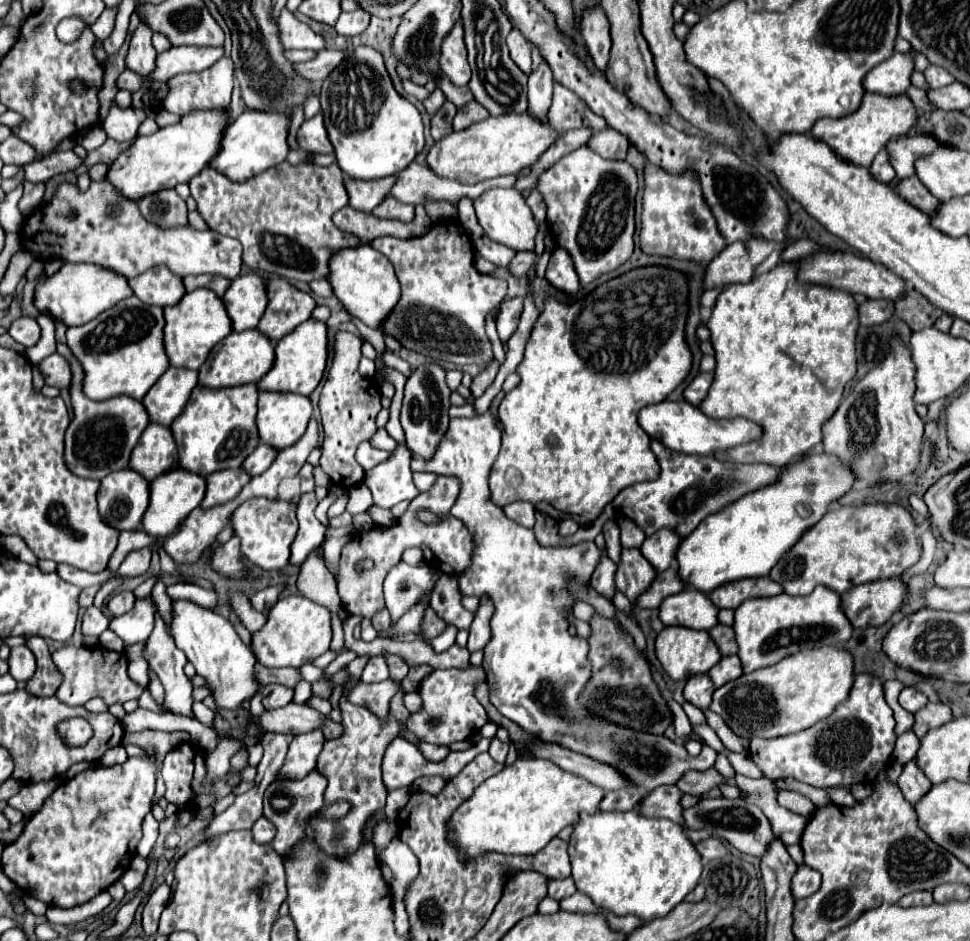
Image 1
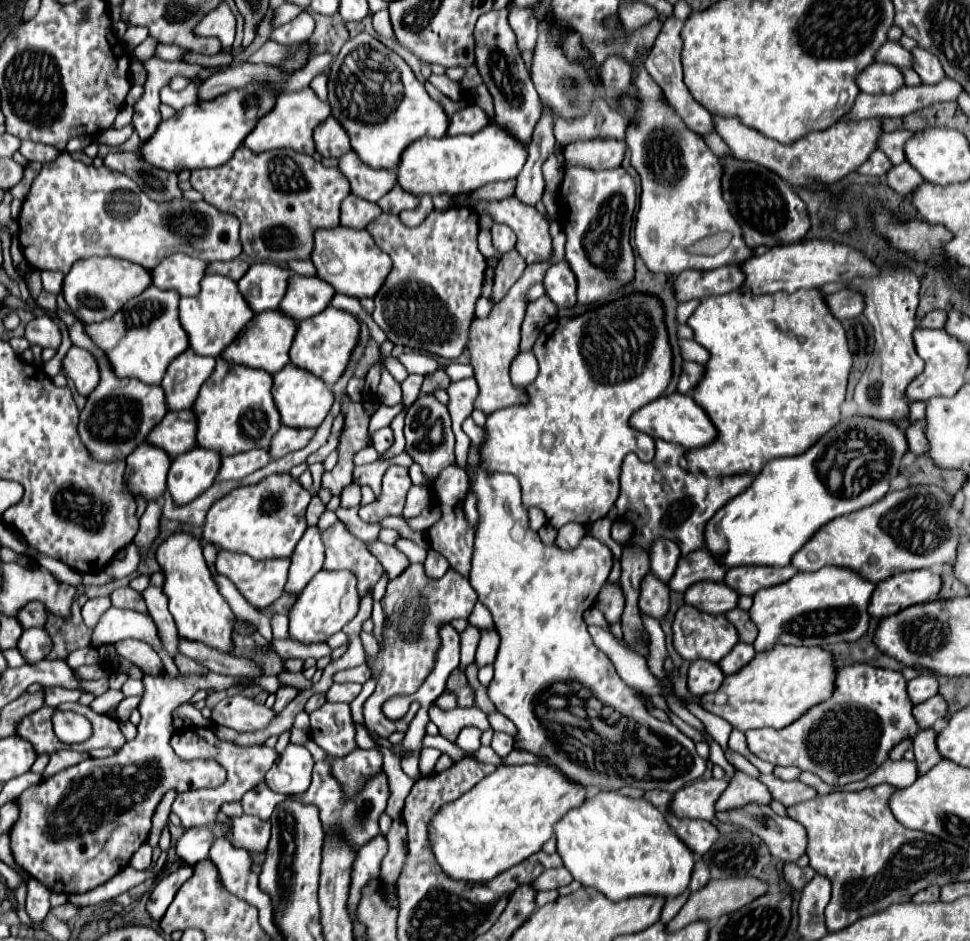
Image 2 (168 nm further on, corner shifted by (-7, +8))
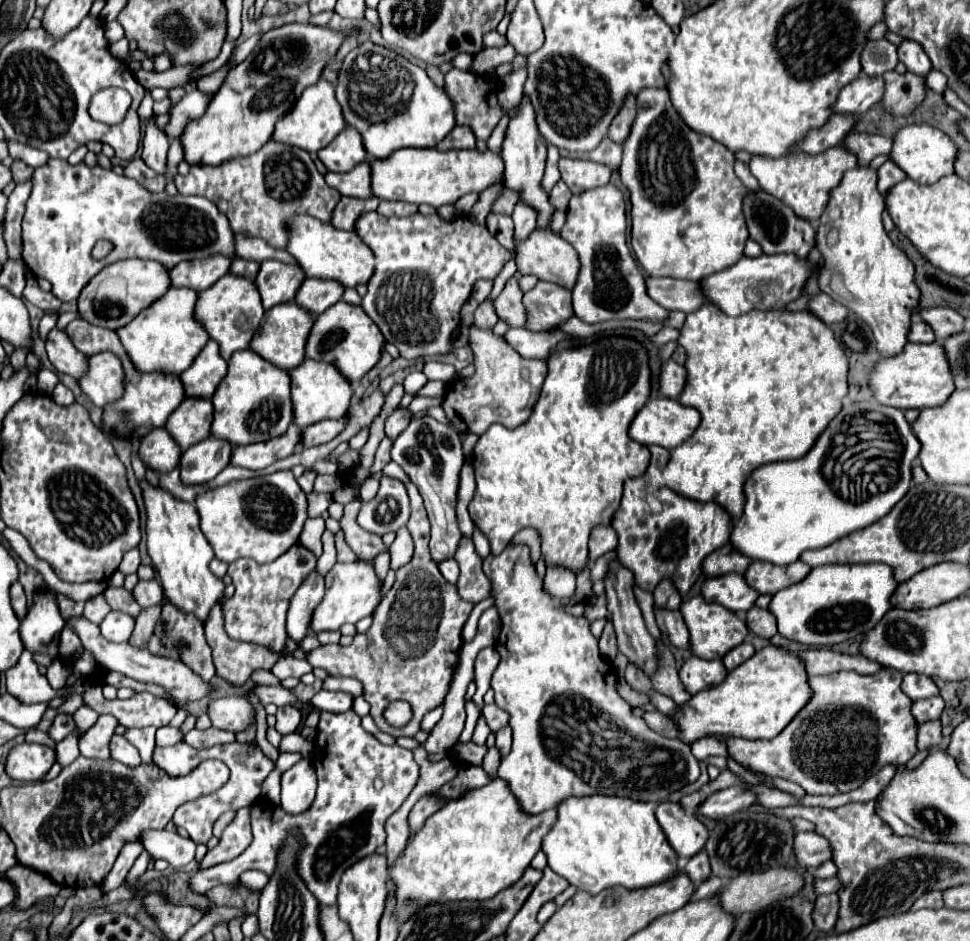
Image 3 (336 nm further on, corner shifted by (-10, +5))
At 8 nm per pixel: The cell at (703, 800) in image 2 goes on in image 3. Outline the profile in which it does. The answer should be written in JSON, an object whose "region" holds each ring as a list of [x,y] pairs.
{"region":[[[732,786],[706,796],[706,800],[698,806],[698,814],[712,820],[722,820],[730,814],[736,814],[738,810],[744,810],[754,802],[756,798],[752,792],[742,786]]]}

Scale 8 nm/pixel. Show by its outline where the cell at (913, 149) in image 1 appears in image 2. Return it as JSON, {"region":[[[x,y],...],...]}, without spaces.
{"region":[[[891,131],[891,133],[883,133],[877,139],[877,149],[881,149],[889,157],[889,161],[893,165],[899,165],[899,163],[905,161],[903,145],[909,139],[909,135],[911,135],[911,131]]]}

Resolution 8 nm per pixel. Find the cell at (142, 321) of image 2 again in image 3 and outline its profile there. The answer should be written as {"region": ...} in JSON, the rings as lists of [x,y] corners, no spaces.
{"region":[[[170,288],[162,298],[154,300],[150,306],[140,310],[140,314],[116,334],[138,372],[158,372],[168,376],[178,376],[184,372],[202,346],[208,342],[208,334],[194,320],[194,304],[198,294],[186,288]]]}

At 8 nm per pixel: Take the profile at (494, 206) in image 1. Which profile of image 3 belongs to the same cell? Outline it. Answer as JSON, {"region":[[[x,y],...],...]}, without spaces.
{"region":[[[536,228],[530,234],[530,238],[522,240],[518,244],[514,258],[516,258],[520,274],[534,274],[534,276],[538,276],[538,280],[550,280],[550,282],[556,282],[556,284],[570,288],[570,290],[576,284],[578,254],[560,234],[554,234],[552,230],[538,230]]]}

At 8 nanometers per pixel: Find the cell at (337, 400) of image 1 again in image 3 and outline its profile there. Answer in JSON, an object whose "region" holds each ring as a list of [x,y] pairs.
{"region":[[[310,492],[308,494],[308,516],[320,516],[330,504],[332,504],[332,494],[320,494],[320,492]]]}

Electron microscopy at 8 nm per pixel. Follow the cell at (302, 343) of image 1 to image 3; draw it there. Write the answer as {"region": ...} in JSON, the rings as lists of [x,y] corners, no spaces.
{"region":[[[338,302],[314,318],[314,326],[306,340],[306,358],[334,364],[348,382],[358,382],[378,360],[384,348],[384,336],[372,318],[358,306]]]}

